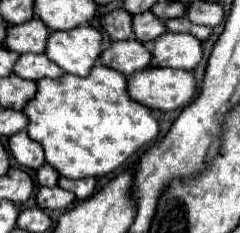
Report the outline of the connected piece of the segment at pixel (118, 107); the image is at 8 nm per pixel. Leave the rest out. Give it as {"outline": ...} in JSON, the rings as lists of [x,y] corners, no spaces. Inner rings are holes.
{"outline":[[[95,66],[87,78],[63,74],[61,78],[43,78],[37,82],[37,94],[25,106],[29,118],[27,132],[33,140],[41,142],[45,150],[45,160],[67,178],[87,178],[87,176],[105,176],[123,166],[133,154],[151,146],[159,136],[159,122],[153,112],[131,100],[127,94],[127,78],[117,70],[107,66]]]}

